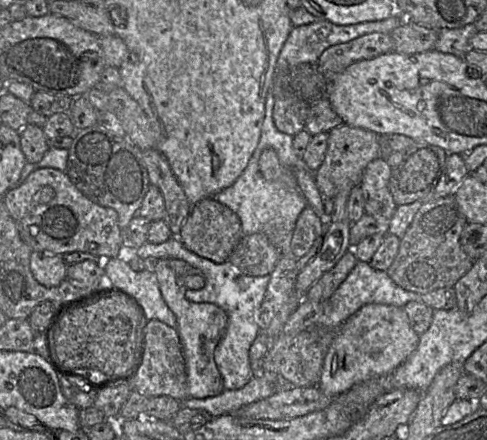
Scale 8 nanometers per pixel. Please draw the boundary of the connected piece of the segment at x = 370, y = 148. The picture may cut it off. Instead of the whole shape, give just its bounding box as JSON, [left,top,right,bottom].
[315,124,381,198]

